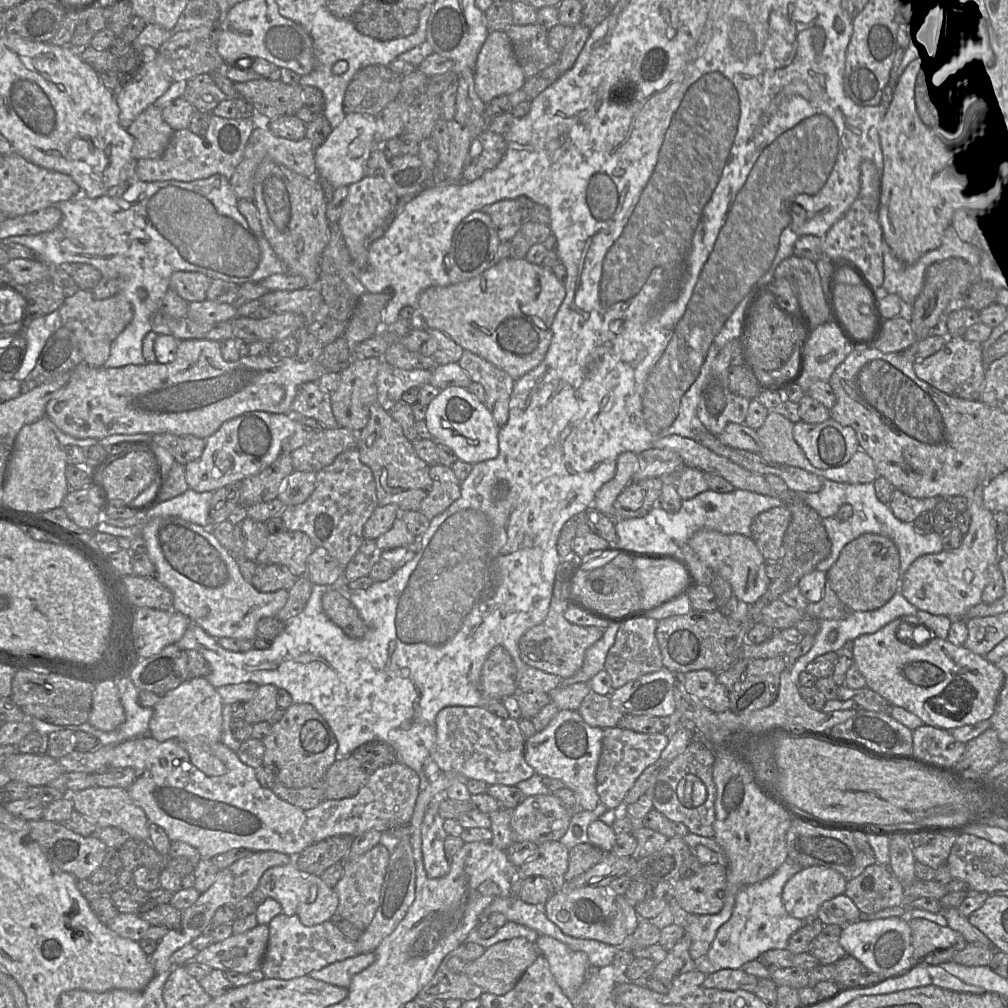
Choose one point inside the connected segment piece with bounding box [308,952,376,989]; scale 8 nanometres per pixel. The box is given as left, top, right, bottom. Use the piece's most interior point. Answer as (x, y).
(340, 973)

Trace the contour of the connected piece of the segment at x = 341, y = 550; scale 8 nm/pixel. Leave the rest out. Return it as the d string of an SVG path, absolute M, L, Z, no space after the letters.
M357 448L341 453L332 464L316 473L316 486L302 504L286 506L282 519L288 531L307 534L315 547L323 547L344 568L360 551L363 528L378 506L376 484L371 469L360 459Z

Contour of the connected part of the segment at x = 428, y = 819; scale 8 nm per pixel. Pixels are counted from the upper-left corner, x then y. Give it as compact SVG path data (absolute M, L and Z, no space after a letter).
M441 797L433 799L425 813L421 827L421 849L426 874L429 878L441 878L448 874L450 863L445 851L444 841L448 835L444 830L444 820L439 814Z

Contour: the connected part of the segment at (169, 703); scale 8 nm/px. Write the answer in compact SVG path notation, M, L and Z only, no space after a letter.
M206 677L189 678L161 696L153 708L148 734L159 742L177 740L188 752L194 766L208 776L222 776L226 773L226 766L211 753L209 743L220 741L223 707L221 696Z

